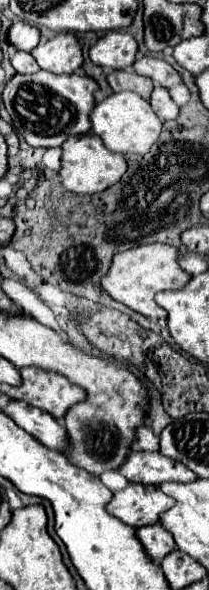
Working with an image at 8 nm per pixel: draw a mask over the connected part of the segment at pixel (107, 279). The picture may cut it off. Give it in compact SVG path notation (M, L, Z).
M153 243L153 245L141 245L141 247L133 247L127 249L123 253L117 253L113 257L113 263L107 271L107 275L101 279L101 287L119 303L127 305L129 309L149 317L149 319L163 319L165 311L161 311L161 307L157 307L155 303L155 295L159 291L173 291L173 289L181 289L191 275L187 275L179 263L179 251L175 247L163 245L163 243Z

